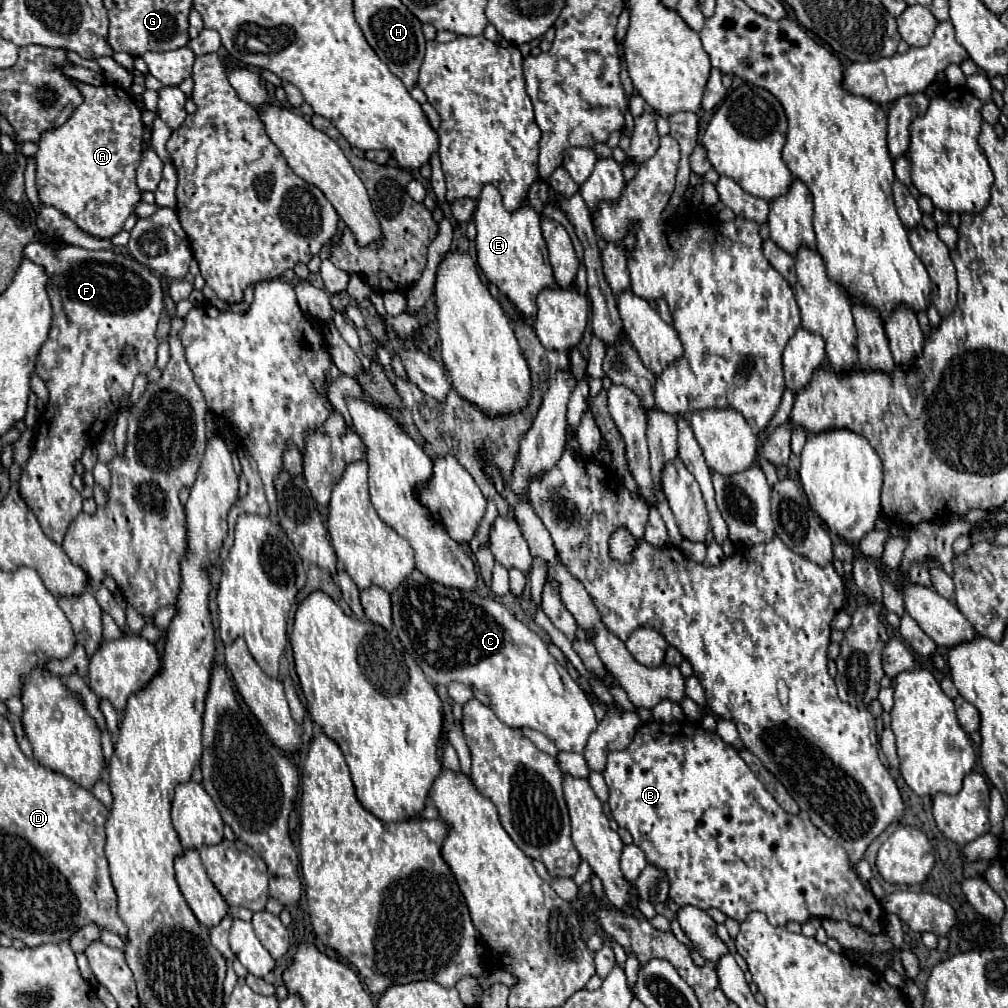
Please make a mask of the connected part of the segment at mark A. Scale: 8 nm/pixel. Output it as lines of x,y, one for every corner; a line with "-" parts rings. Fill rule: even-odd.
82,82
74,84
84,94
84,102
76,108
72,118
56,130
44,132
40,136
38,154
36,154
36,190
42,204
52,204
56,210
64,212
82,232
90,236
110,240
122,232
122,224
132,214
132,208
140,202
140,190
136,186
136,168
142,154
142,122
140,110
134,104
134,98
126,94
120,86
88,86

